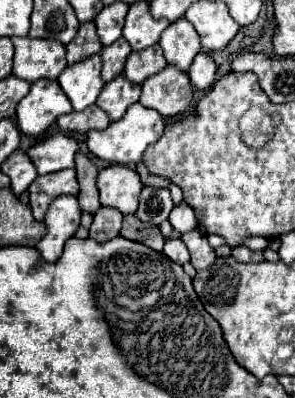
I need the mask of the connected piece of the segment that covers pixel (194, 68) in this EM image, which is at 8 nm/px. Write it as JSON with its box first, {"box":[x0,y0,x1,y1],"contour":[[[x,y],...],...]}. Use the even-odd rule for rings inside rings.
{"box":[187,53,217,89],"contour":[[[199,53],[195,57],[195,61],[191,63],[191,67],[189,67],[187,73],[189,73],[191,85],[195,89],[209,89],[213,85],[213,81],[215,81],[215,71],[217,71],[215,61],[209,55]]]}

